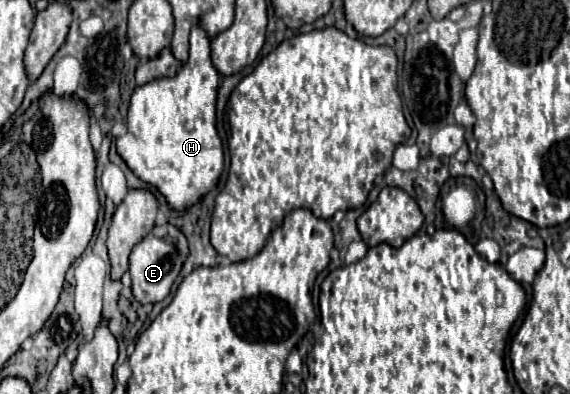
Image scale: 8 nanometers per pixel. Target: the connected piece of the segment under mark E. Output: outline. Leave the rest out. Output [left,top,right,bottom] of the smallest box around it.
[130,225,190,305]

